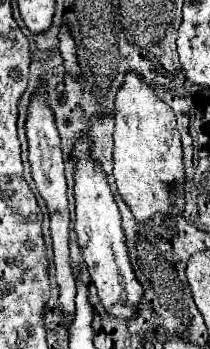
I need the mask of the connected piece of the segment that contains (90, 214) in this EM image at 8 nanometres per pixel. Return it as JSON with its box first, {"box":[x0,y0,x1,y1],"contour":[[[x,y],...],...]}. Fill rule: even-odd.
{"box":[73,129,143,321],"contour":[[[85,129],[77,137],[75,147],[73,147],[73,159],[75,159],[73,177],[75,177],[75,207],[77,207],[75,231],[79,237],[79,247],[83,251],[87,269],[91,273],[91,279],[97,287],[97,293],[105,311],[127,321],[135,317],[143,289],[133,275],[127,247],[125,247],[125,235],[121,229],[121,215],[117,211],[117,203],[109,189],[107,175],[103,173],[103,167],[99,167],[99,163],[93,159],[93,151],[91,151],[93,141],[89,133],[91,129]]]}

